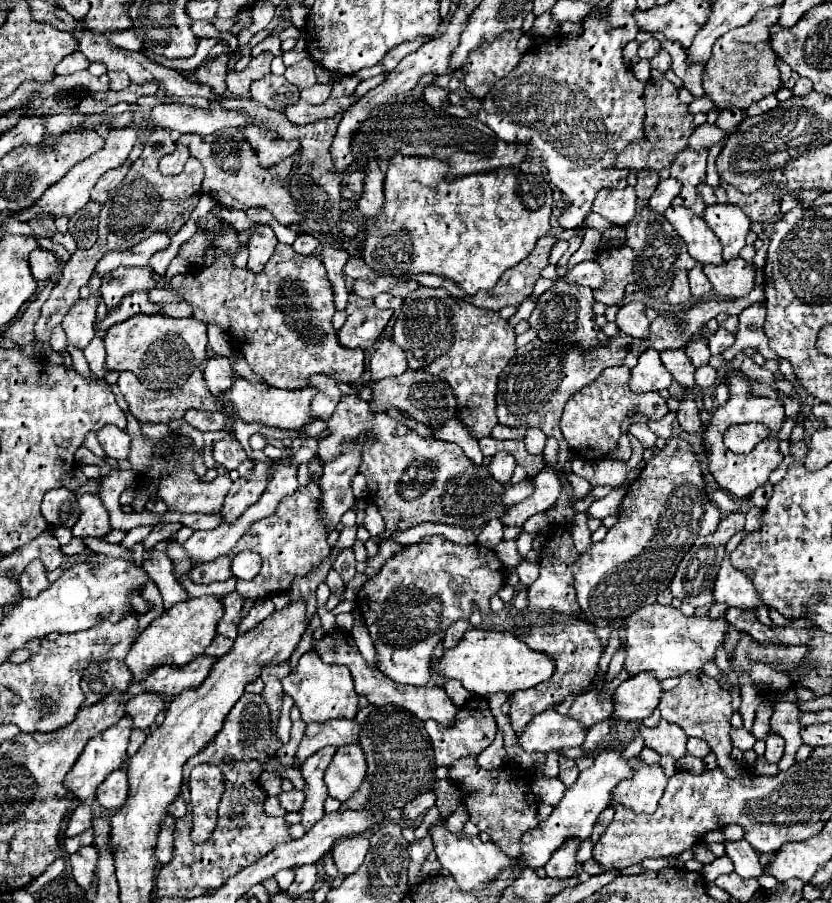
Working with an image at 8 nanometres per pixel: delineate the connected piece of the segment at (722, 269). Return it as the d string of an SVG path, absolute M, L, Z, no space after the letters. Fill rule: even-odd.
M735 258L721 264L705 264L705 276L711 280L719 298L747 296L755 282L755 264Z

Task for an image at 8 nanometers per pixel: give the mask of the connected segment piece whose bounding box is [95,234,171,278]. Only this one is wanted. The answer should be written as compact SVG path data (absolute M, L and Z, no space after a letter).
M151 234L151 238L135 244L133 248L129 250L115 250L115 252L109 252L95 268L97 276L99 278L105 278L107 274L111 274L115 268L119 266L145 266L149 262L149 258L157 252L157 250L163 250L169 246L169 236L163 238L163 234Z

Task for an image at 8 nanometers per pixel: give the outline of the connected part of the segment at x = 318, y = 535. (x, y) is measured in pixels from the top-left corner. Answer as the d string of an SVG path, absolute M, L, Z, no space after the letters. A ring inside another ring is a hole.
M309 484L307 488L297 490L289 498L281 500L277 512L269 518L255 522L247 534L235 544L231 554L223 558L215 558L215 562L197 564L189 576L195 584L211 584L215 580L233 578L231 574L231 560L239 550L255 550L263 558L263 566L259 576L253 580L237 580L237 592L245 600L261 600L279 592L287 592L293 578L307 574L313 566L317 566L323 558L329 556L331 546L327 542L327 530L323 530L323 518L319 518L319 486Z

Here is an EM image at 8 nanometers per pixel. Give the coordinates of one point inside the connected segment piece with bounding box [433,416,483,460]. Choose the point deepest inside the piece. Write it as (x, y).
(453, 431)

